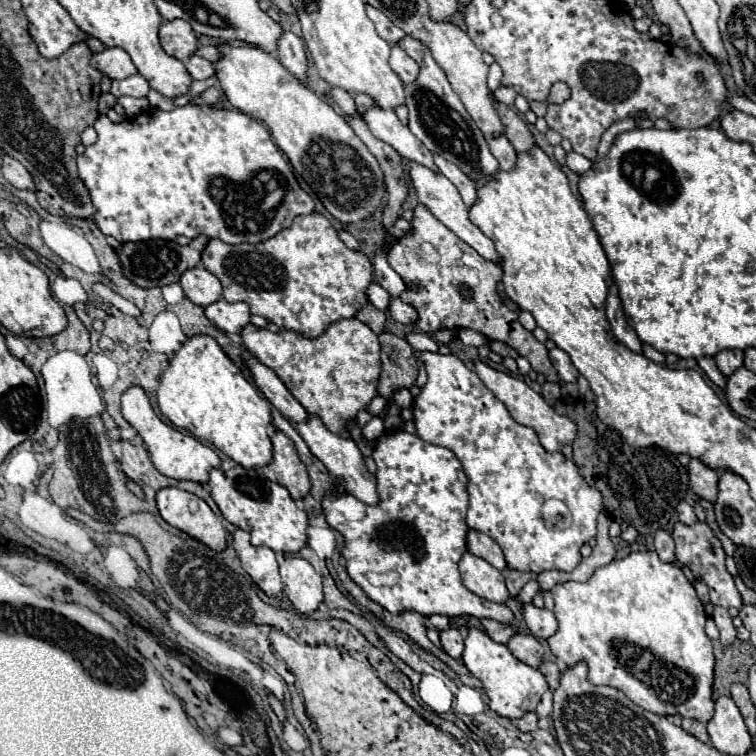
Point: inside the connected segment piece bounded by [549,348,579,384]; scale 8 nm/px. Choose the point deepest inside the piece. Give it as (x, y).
(567, 372)

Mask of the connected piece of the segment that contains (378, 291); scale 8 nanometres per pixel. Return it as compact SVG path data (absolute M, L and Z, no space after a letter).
M375 282L367 288L367 296L369 296L369 302L371 302L377 310L381 310L381 312L385 312L387 306L389 306L389 302L391 302L391 296L389 296L379 284L375 284Z

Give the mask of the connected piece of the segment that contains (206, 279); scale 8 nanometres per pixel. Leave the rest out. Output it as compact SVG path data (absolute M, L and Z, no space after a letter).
M203 266L191 268L181 276L185 296L197 306L209 306L221 298L221 282Z

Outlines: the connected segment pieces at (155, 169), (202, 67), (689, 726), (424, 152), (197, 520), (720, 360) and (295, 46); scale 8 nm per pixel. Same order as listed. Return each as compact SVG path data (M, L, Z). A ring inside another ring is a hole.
M185 104L181 108L173 108L169 112L163 110L147 110L139 116L129 118L121 124L111 122L107 116L99 116L97 122L93 124L93 128L99 134L99 140L91 146L85 148L83 154L77 156L77 168L79 168L79 178L83 180L83 184L87 186L89 194L91 194L91 202L97 208L95 212L95 224L99 226L99 230L105 236L113 236L117 242L143 242L143 240L151 240L151 238L163 238L163 240L175 240L177 236L187 236L187 238L197 238L199 234L205 234L209 238L219 238L227 244L241 244L241 242L249 242L249 244L257 244L263 240L273 238L275 234L279 234L283 228L289 228L295 216L307 216L315 212L315 202L309 194L305 194L301 190L301 186L297 184L297 180L293 178L293 170L289 160L281 154L281 150L275 146L269 130L255 120L253 116L247 116L239 110L219 110L207 104Z
M191 56L185 62L185 68L187 68L187 72L191 74L193 80L207 80L209 76L215 74L213 64L209 60L205 60L205 58L199 58L199 56Z
M683 718L683 730L687 730L687 734L691 734L691 736L699 738L701 742L709 742L709 734L707 734L707 730L705 730L705 724L703 724L703 722Z
M373 104L369 110L361 114L361 118L375 138L393 146L403 158L419 162L431 170L437 170L431 152L423 146L421 140L417 140L411 134L411 130L405 124L401 124L401 120L395 116L393 110L383 110L381 106Z
M163 488L157 494L157 508L169 526L179 528L181 532L203 542L215 552L225 550L227 540L221 520L195 494L183 492L179 488ZM191 500L193 500L193 512L189 508Z
M721 350L719 354L713 356L717 362L717 368L721 370L723 376L733 374L737 368L743 366L743 350Z
M285 32L279 40L279 62L299 80L299 84L307 86L307 58L305 58L305 46L303 42L293 34Z

